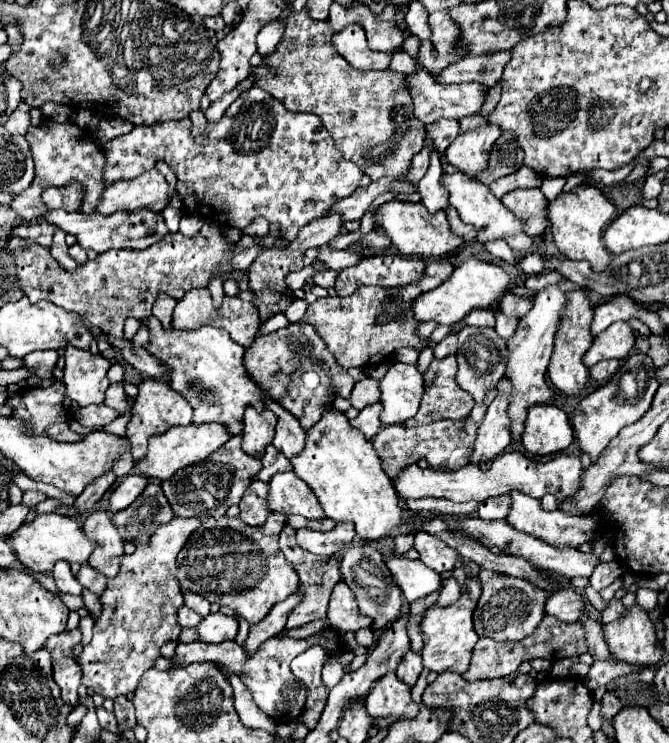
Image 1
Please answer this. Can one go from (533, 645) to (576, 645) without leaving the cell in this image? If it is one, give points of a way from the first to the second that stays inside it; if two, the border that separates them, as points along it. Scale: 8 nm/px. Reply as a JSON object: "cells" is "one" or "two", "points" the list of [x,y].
{"cells":"one","points":[[554,642]]}

